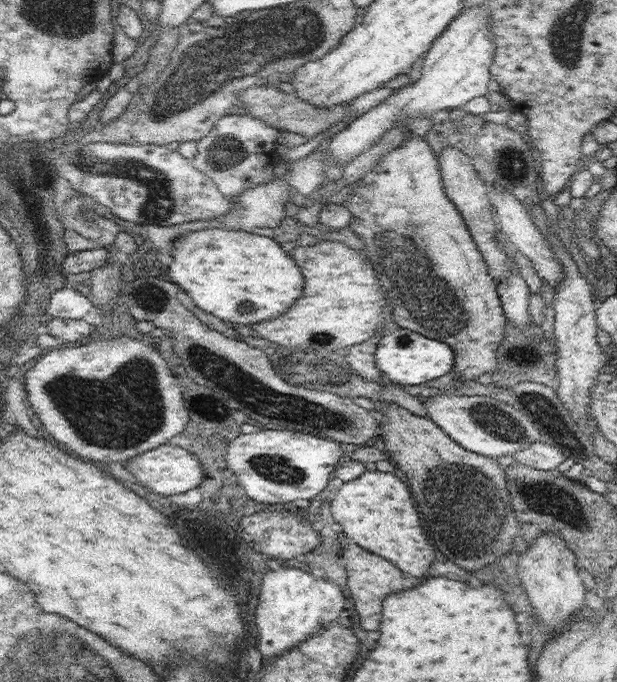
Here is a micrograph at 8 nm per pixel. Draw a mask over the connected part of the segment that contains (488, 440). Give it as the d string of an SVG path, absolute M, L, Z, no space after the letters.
M438 394L423 402L428 417L432 419L452 440L466 450L490 458L514 456L518 450L541 440L539 430L522 412L508 403L486 396Z

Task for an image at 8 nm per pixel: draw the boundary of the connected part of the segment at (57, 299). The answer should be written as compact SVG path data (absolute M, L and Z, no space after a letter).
M64 286L50 297L47 313L53 317L82 319L93 305L91 297Z

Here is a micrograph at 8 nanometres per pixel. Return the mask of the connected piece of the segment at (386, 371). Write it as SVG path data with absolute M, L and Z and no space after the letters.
M395 326L386 331L376 347L378 370L387 379L400 385L422 384L450 373L454 366L454 357L454 350L446 342L438 342L416 334L413 330Z

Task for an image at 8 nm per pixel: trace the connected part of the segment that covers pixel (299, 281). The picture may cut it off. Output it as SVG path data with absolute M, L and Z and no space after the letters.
M210 226L203 230L183 232L174 241L171 255L174 261L168 268L170 280L190 294L198 308L230 324L256 324L282 316L304 290L304 277L294 257L290 258L272 237L256 231L251 233Z

